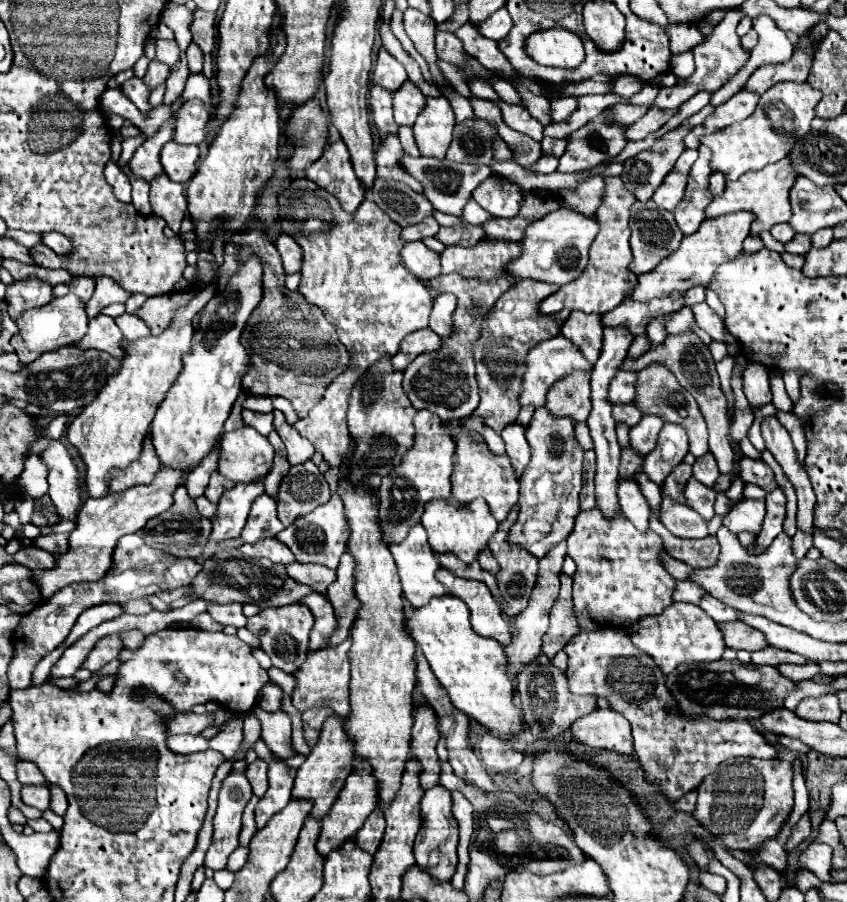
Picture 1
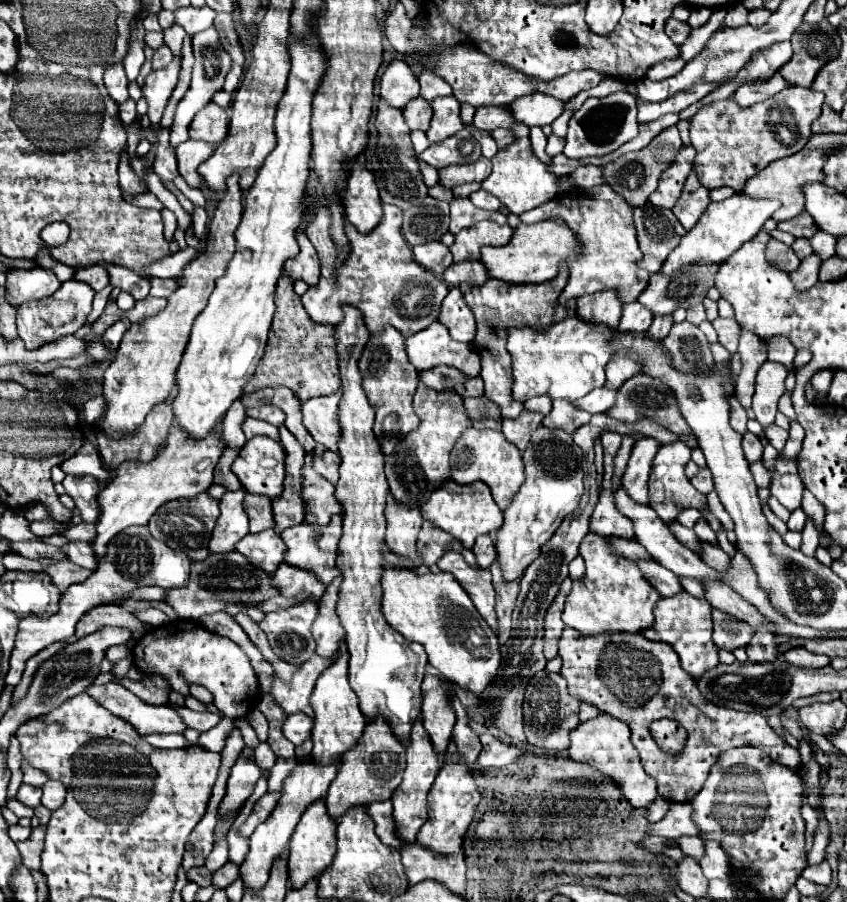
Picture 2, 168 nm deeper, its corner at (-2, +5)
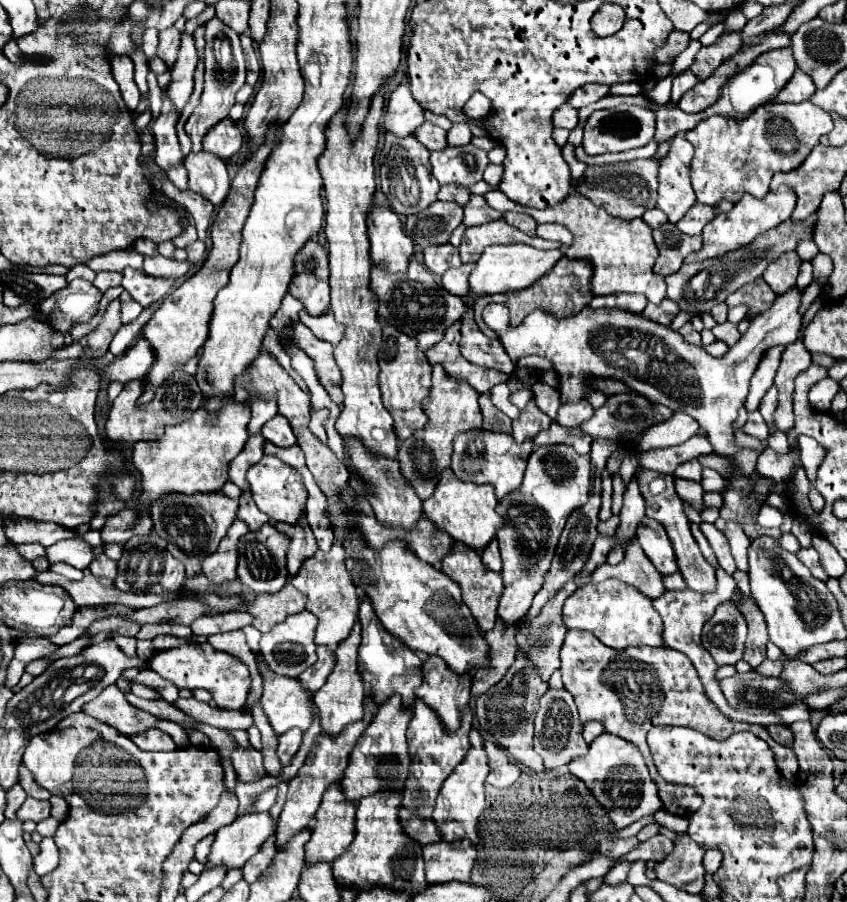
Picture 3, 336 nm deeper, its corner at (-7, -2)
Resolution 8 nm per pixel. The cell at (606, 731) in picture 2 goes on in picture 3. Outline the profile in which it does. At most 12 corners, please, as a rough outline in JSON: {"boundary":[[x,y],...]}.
{"boundary":[[601,734],[569,772],[615,828],[663,808],[635,744]]}

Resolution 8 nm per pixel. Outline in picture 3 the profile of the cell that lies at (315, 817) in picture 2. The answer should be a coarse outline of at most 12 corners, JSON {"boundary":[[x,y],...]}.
{"boundary":[[331,784],[315,814],[307,862],[333,862],[355,836],[355,802]]}

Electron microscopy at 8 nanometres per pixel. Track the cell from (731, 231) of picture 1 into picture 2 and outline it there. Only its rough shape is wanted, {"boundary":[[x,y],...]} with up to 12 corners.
{"boundary":[[732,195],[710,203],[662,265],[728,259],[780,207]]}

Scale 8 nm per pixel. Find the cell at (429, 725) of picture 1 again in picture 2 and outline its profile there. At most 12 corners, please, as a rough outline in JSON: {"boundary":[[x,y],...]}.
{"boundary":[[440,677],[422,681],[422,723],[446,755],[456,715]]}

